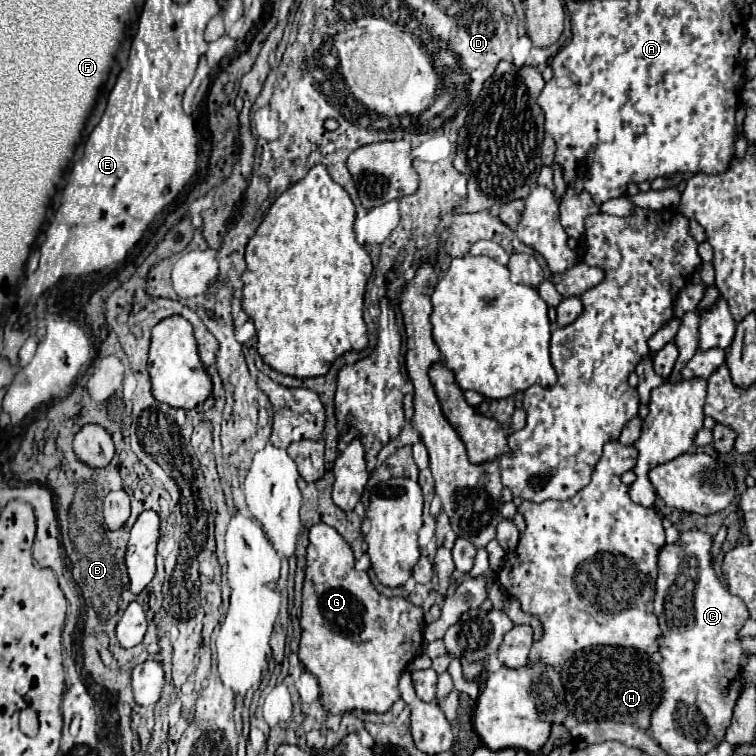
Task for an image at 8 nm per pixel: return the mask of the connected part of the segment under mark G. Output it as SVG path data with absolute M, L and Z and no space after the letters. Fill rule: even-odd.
M326 523L310 529L310 545L306 551L306 579L302 593L302 639L300 663L320 683L320 703L330 713L346 711L372 711L386 713L398 699L398 679L406 667L422 653L424 643L424 609L412 605L404 597L384 597L372 585L368 573L356 571L354 555L340 533Z

